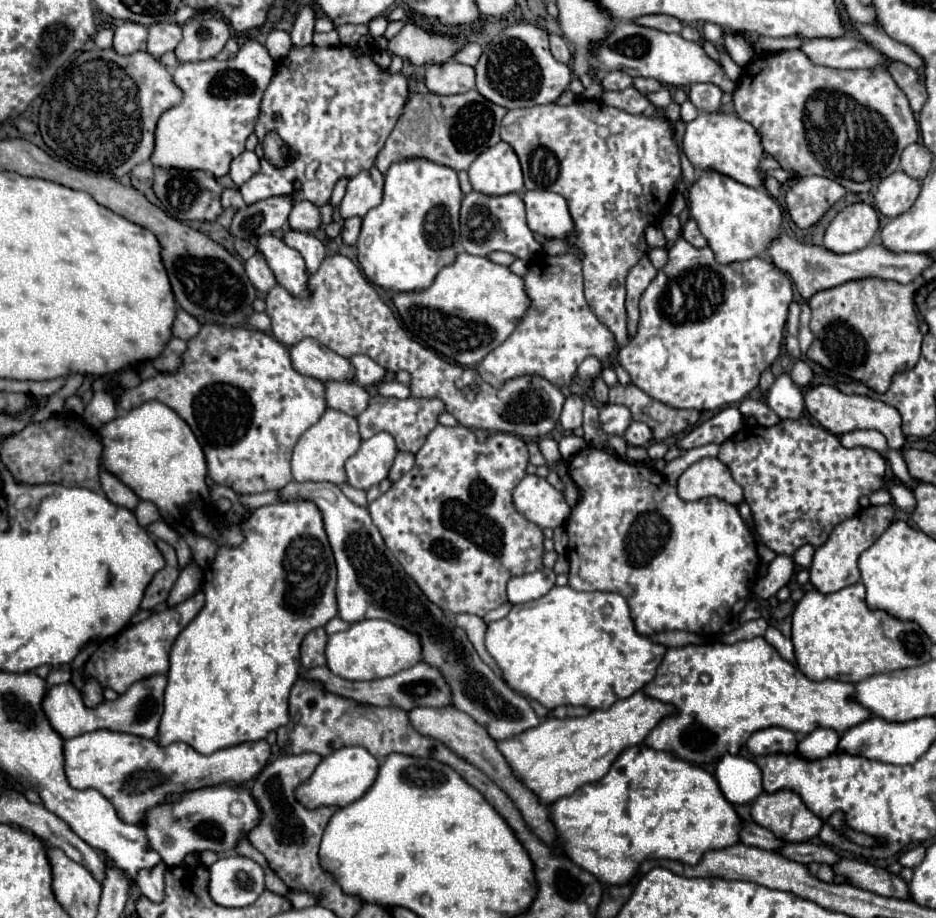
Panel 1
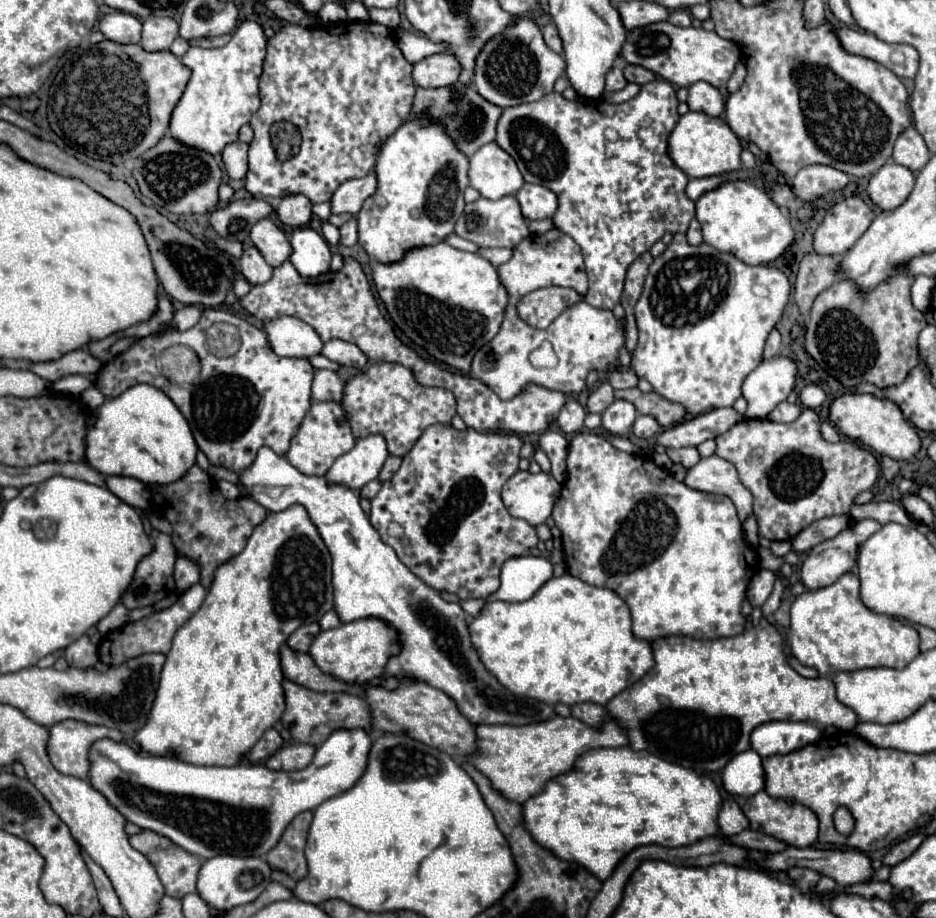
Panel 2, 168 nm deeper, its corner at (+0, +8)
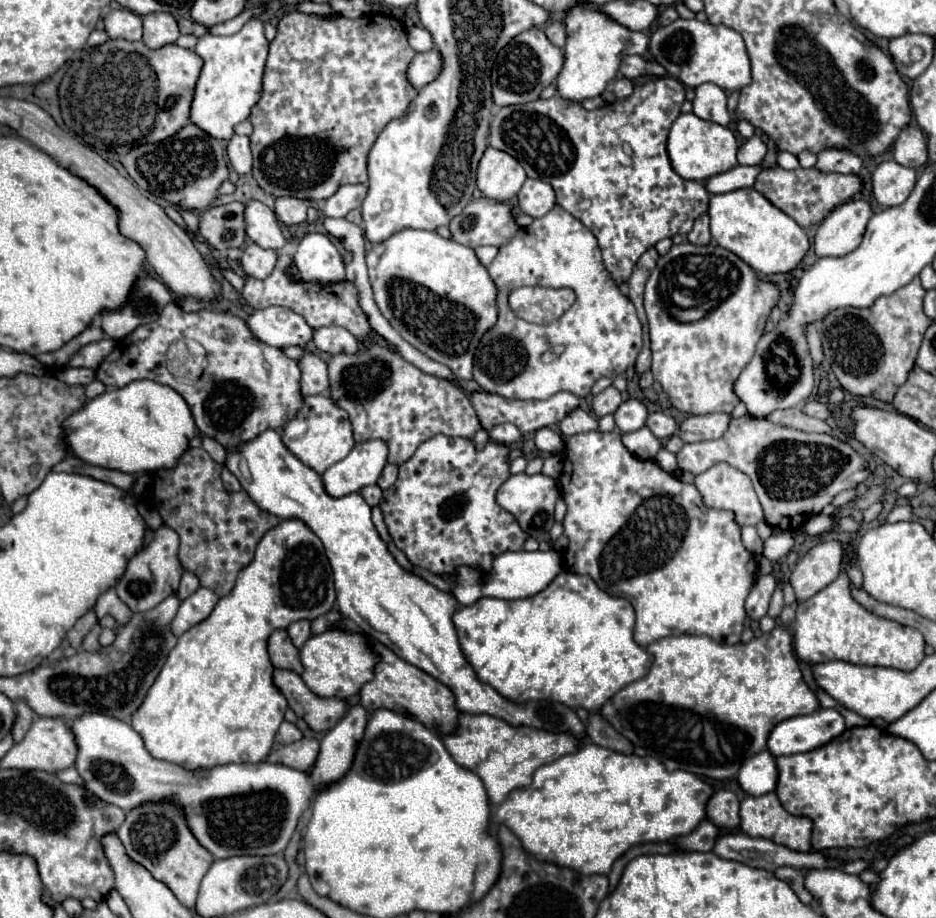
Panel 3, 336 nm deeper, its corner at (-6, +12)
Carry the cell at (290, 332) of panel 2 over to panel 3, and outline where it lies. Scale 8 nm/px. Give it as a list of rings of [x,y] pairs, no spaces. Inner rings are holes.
[[[267,307],[253,311],[247,317],[247,327],[259,341],[271,347],[305,347],[307,341],[313,339],[313,329],[307,325],[307,321],[295,311],[283,307]]]

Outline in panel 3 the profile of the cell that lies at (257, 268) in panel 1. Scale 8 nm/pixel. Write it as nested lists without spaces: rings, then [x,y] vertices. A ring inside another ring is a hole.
[[[249,245],[243,251],[243,257],[239,259],[245,275],[255,277],[255,279],[265,279],[271,275],[277,263],[277,251],[273,249],[263,249],[259,245]]]

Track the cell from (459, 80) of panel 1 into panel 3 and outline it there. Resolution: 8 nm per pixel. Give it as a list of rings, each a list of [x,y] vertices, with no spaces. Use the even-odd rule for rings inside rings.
[[[437,49],[425,51],[425,53],[417,53],[407,69],[407,81],[415,87],[421,89],[423,85],[431,83],[439,71],[441,71],[441,55]]]

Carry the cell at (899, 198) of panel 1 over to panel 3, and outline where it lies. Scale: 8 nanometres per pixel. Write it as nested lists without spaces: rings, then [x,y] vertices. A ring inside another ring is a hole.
[[[883,161],[873,171],[873,195],[883,207],[901,205],[915,187],[917,171],[895,161]]]

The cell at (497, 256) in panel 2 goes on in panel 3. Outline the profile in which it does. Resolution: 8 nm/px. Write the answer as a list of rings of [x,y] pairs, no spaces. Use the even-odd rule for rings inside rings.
[[[489,245],[489,247],[477,247],[477,249],[475,249],[475,255],[477,255],[479,263],[487,267],[487,265],[493,261],[493,257],[497,255],[497,249],[491,247],[491,245]]]

